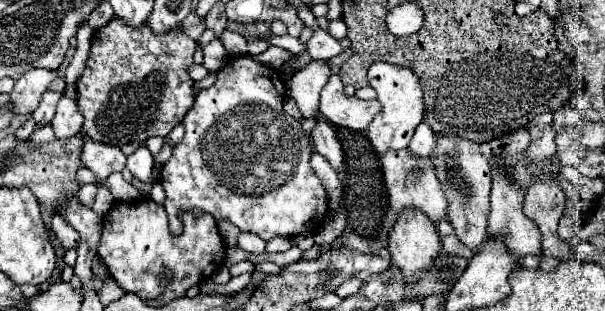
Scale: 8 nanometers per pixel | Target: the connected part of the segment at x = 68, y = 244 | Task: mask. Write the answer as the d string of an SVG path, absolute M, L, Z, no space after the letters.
M55 215L55 217L53 217L51 229L55 231L57 239L61 241L61 245L63 245L65 249L75 249L75 247L77 247L77 243L79 243L79 235L77 235L77 231L75 231L75 229L73 229L61 215Z

